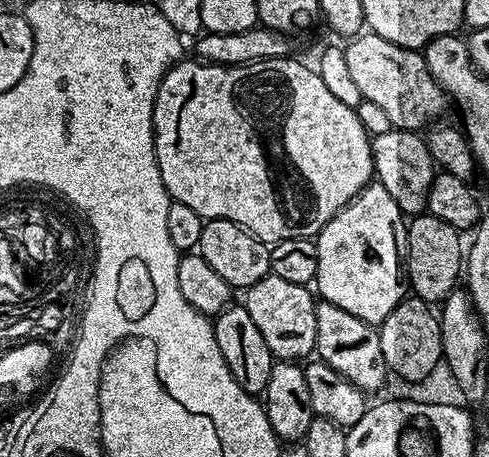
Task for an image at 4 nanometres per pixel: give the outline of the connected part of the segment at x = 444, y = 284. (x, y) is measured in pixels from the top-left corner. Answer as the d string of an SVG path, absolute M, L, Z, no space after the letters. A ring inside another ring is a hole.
M429 214L415 215L409 221L404 245L404 267L408 273L409 287L417 299L434 306L459 287L464 272L464 240L462 244L458 236L461 236L459 229Z

